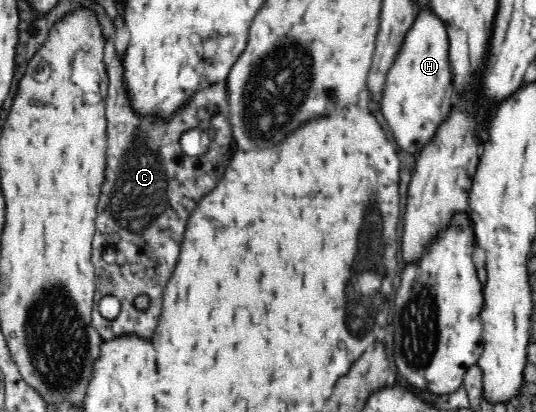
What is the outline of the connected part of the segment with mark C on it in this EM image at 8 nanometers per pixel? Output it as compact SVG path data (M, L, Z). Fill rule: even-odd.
M116 50L108 63L108 95L106 95L106 117L108 117L108 153L106 153L106 179L101 185L98 211L95 219L95 232L92 238L91 264L95 271L94 311L92 311L92 324L104 339L112 339L118 334L142 335L150 337L156 329L160 307L166 283L174 271L178 261L178 243L182 241L186 221L196 201L210 191L218 179L222 177L222 171L226 169L226 163L230 163L232 155L232 124L230 124L230 103L228 97L227 80L218 80L209 86L196 90L184 105L180 105L170 117L156 116L154 112L140 114L134 111L128 87L124 80L124 55ZM208 104L216 104L219 113L213 116L206 112ZM209 121L210 127L215 129L216 135L210 146L200 155L188 155L183 151L180 137L190 129L202 129L202 123ZM103 295L114 295L120 300L121 310L114 320L108 320L100 316L97 301ZM145 295L148 297L148 306L144 309L136 306L136 299Z

